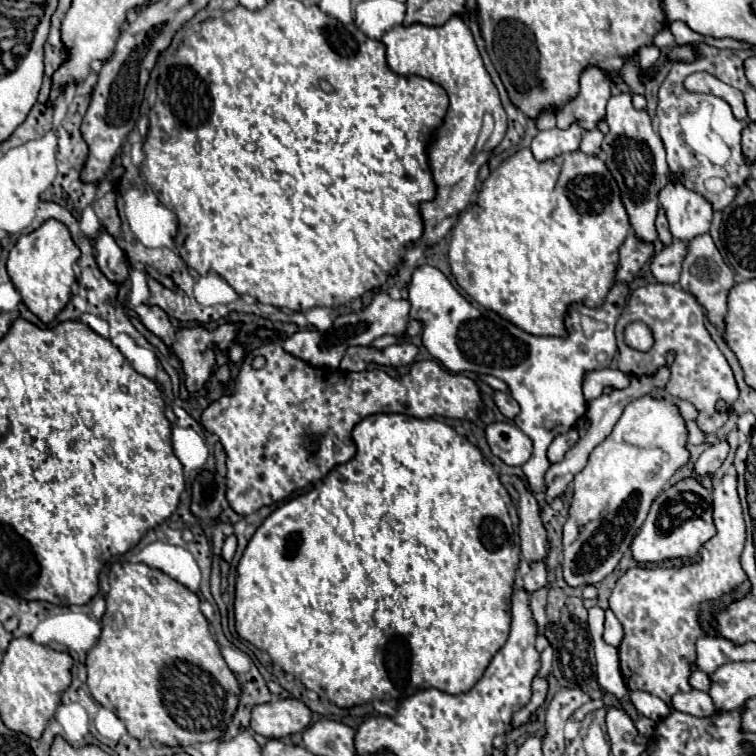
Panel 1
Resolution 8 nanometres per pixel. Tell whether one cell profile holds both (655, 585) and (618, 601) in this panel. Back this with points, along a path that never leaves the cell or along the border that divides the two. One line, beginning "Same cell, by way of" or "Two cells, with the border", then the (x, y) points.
Same cell, by way of (635, 588)

